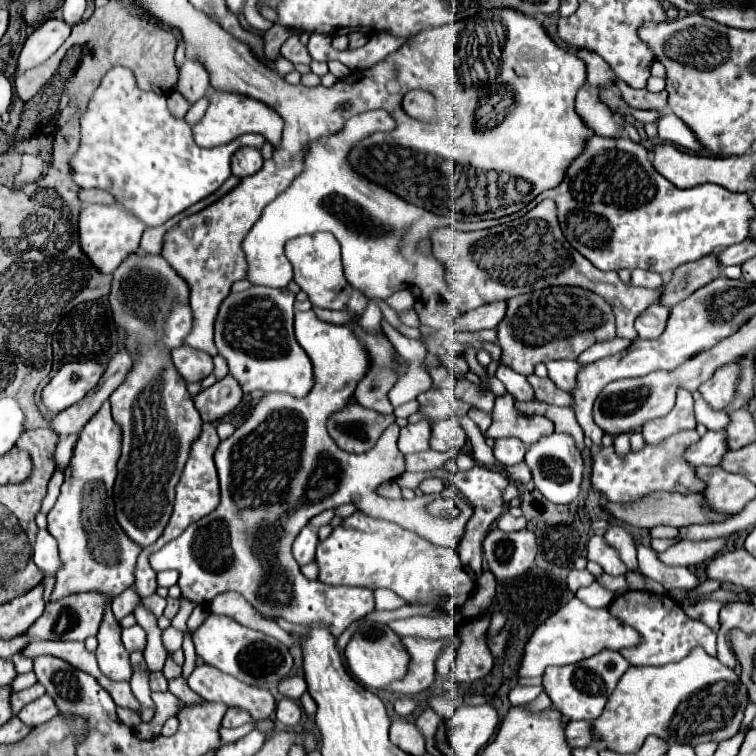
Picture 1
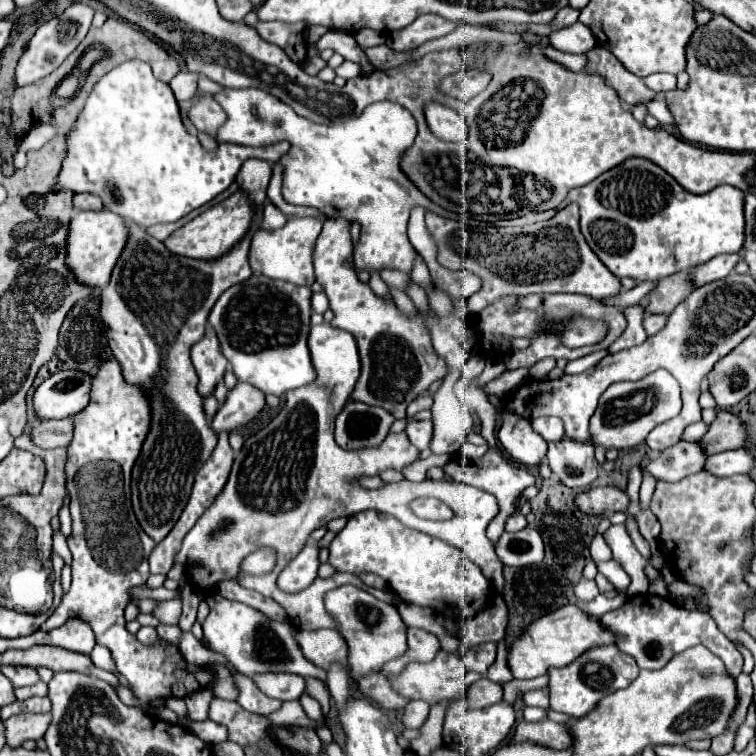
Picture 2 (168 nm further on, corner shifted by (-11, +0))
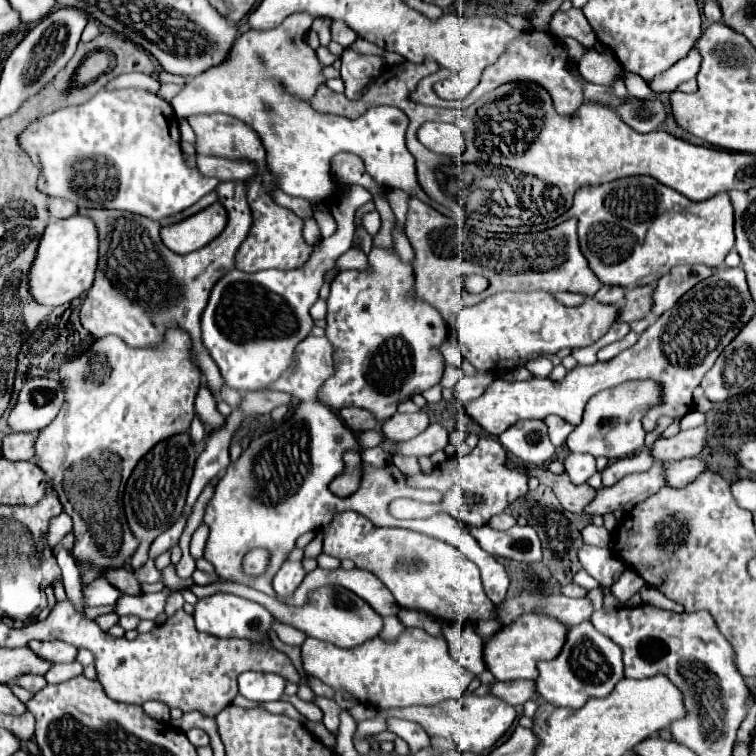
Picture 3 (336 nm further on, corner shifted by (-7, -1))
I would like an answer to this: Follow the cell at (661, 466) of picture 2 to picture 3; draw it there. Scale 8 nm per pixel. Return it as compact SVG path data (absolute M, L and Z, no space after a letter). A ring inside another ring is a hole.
M654 461L654 465L644 471L644 473L632 473L620 479L616 485L606 487L598 491L596 499L584 509L586 515L594 513L608 513L608 511L630 511L636 503L644 501L646 497L654 495L666 485L666 473L664 473L664 463Z

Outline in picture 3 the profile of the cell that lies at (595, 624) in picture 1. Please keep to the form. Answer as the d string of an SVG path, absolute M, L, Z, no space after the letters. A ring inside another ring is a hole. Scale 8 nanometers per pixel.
M524 613L520 615L510 627L500 629L500 633L492 635L486 641L486 663L488 671L496 677L496 681L516 681L516 679L536 679L536 663L538 661L550 661L560 655L564 643L566 643L568 627L564 623L558 623L558 619L546 615L546 613Z

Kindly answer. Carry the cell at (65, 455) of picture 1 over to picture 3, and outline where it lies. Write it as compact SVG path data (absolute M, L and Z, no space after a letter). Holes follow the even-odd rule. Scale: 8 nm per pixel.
M62 545L56 547L56 559L62 569L62 579L64 579L68 599L78 611L83 610L82 581L80 581L80 571L76 567L76 561L72 561L72 555L66 553Z

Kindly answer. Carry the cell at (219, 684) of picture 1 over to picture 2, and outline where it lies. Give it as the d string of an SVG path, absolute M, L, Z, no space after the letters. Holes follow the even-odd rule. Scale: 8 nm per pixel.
M236 676L236 684L240 688L240 696L238 696L238 704L244 708L244 710L250 710L250 712L256 712L256 714L262 714L262 716L268 716L272 712L276 712L282 702L280 700L274 700L274 698L268 698L266 694L262 694L256 684L246 678L246 676Z

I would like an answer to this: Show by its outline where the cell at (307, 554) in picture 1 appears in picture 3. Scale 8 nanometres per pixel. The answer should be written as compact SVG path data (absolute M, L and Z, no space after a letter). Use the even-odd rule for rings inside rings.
M286 561L280 571L276 573L272 585L274 585L274 591L280 595L280 597L288 597L296 591L296 587L302 583L302 579L306 577L306 571L302 567L300 561Z

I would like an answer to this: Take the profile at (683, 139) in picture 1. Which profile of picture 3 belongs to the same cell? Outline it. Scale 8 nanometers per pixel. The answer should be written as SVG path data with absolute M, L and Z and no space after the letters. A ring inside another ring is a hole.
M626 73L624 77L626 81L626 87L628 87L628 93L640 101L648 101L652 97L652 89L646 85L646 81L634 73Z

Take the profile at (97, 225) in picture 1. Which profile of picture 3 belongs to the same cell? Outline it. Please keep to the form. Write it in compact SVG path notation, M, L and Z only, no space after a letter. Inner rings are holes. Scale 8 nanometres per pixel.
M72 215L68 219L50 221L40 239L40 251L36 253L36 263L32 265L32 295L44 305L64 305L80 295L88 293L98 265L98 231L86 215Z

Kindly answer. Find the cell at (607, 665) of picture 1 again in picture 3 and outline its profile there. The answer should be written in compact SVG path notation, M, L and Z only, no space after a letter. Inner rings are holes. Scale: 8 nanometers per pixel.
M586 621L570 627L562 653L552 661L540 661L538 671L540 675L536 679L536 689L550 705L580 709L592 697L606 697L614 685L624 679L622 649L598 633L590 621Z

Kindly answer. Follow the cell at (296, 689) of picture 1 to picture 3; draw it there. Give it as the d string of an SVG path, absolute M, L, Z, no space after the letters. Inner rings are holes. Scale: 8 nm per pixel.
M246 671L238 677L240 695L250 701L280 701L284 695L286 679L276 673L260 673L260 671Z

